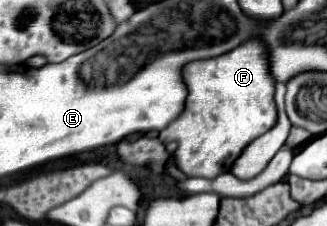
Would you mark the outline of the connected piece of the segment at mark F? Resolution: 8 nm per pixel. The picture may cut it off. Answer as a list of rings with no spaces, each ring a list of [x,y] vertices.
[[[252,37],[230,53],[184,65],[182,73],[188,89],[182,113],[160,133],[150,131],[146,135],[158,136],[162,143],[176,141],[178,149],[174,151],[174,159],[178,169],[188,177],[214,179],[230,171],[248,143],[276,125],[276,81],[270,73],[268,47],[260,37]]]

